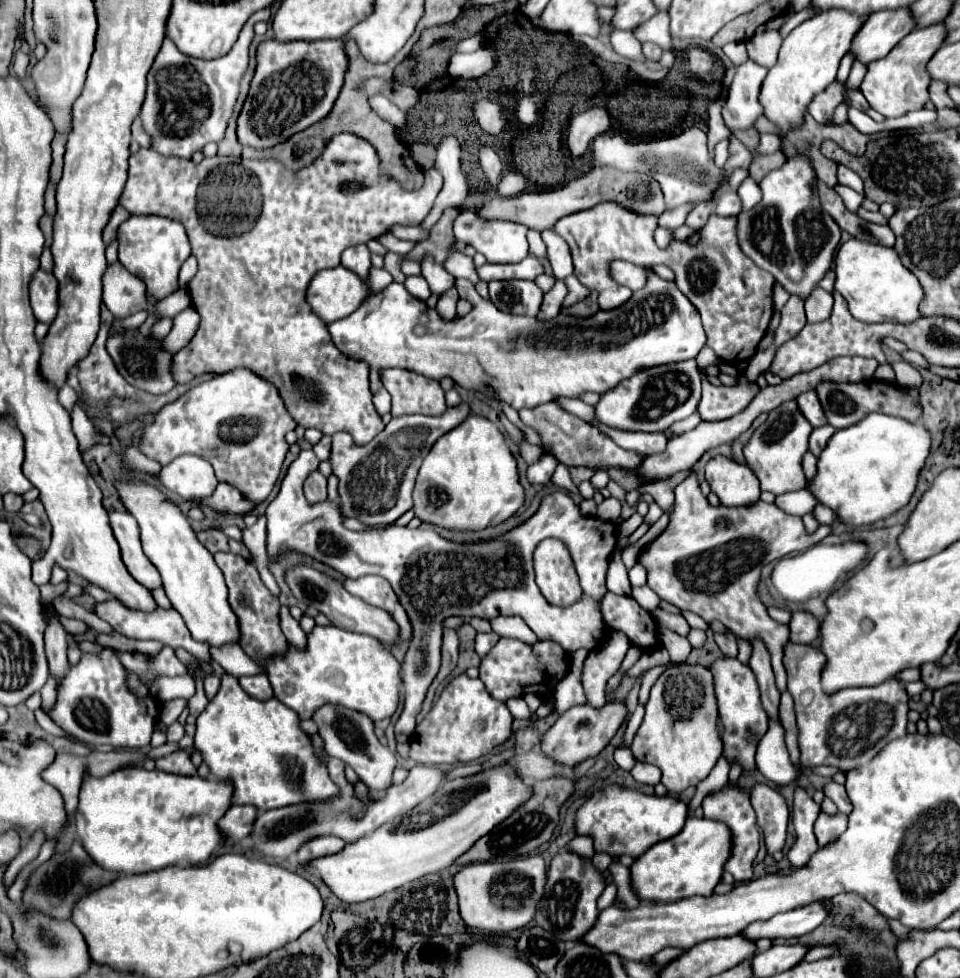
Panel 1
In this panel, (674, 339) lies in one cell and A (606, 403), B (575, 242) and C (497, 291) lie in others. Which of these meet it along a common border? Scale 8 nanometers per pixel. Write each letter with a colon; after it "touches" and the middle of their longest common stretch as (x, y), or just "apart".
A: touches (647, 368)
B: touches (617, 306)
C: touches (509, 312)

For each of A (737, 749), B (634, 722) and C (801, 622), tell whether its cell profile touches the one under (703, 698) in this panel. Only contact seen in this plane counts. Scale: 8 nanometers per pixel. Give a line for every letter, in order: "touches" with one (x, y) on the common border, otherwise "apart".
A: touches (714, 693)
B: touches (639, 726)
C: apart

